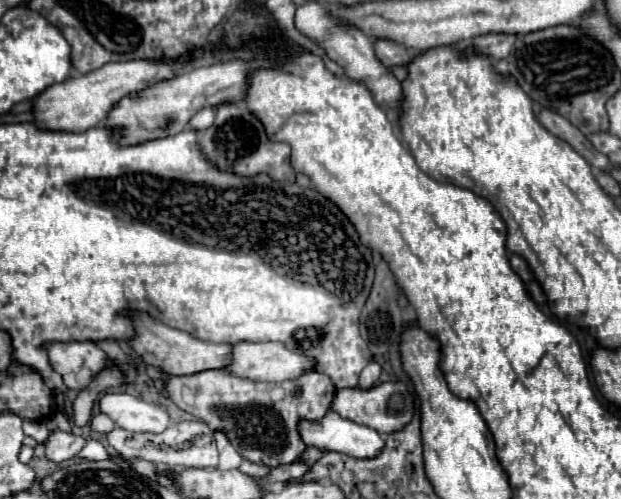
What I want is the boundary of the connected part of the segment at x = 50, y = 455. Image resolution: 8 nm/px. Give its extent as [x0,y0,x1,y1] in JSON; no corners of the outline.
[45,429,85,463]

